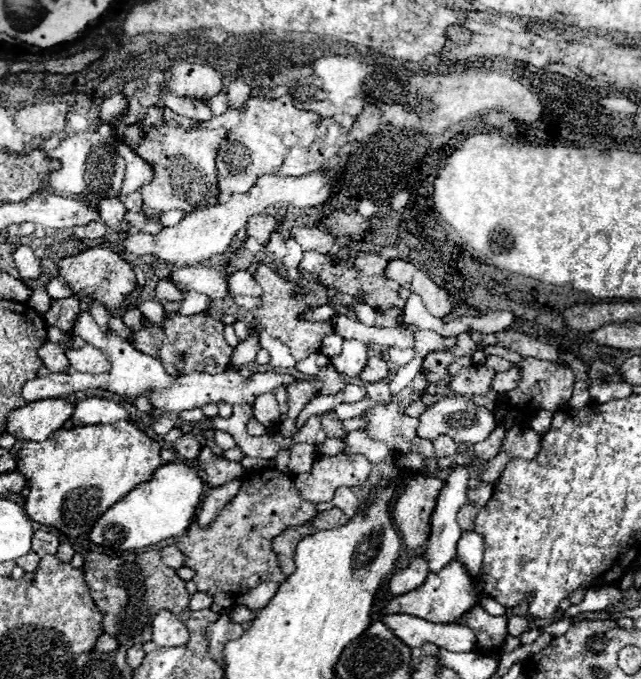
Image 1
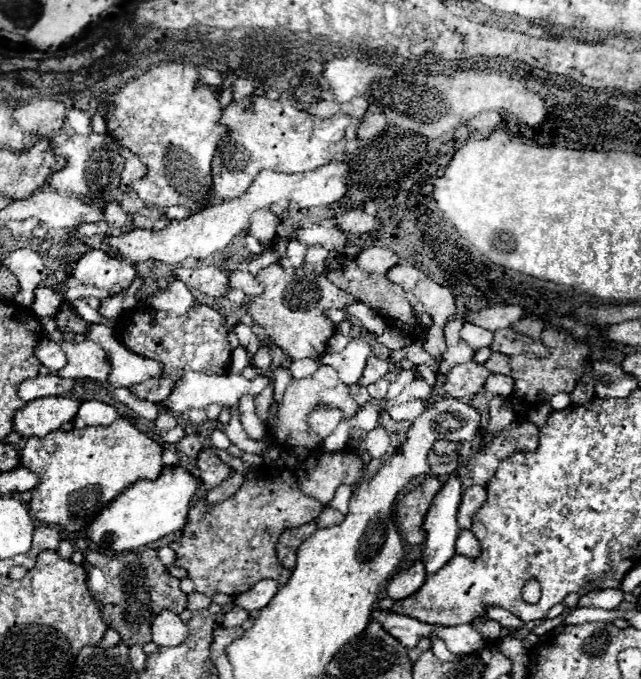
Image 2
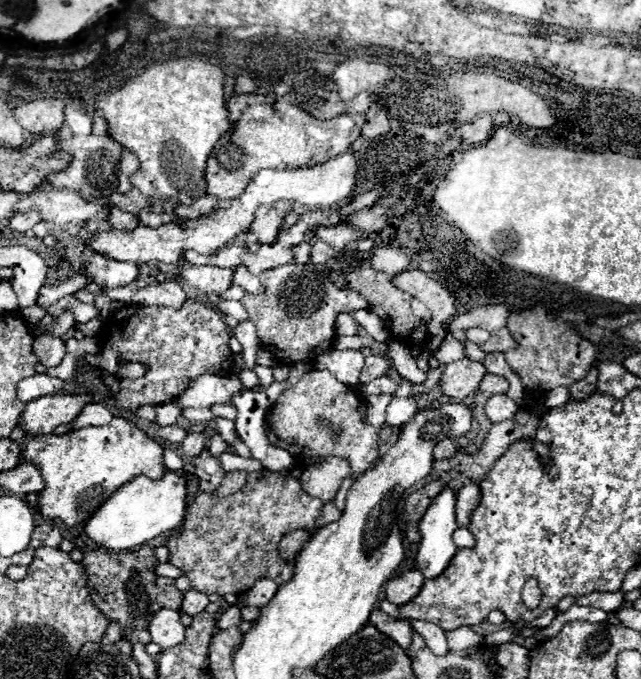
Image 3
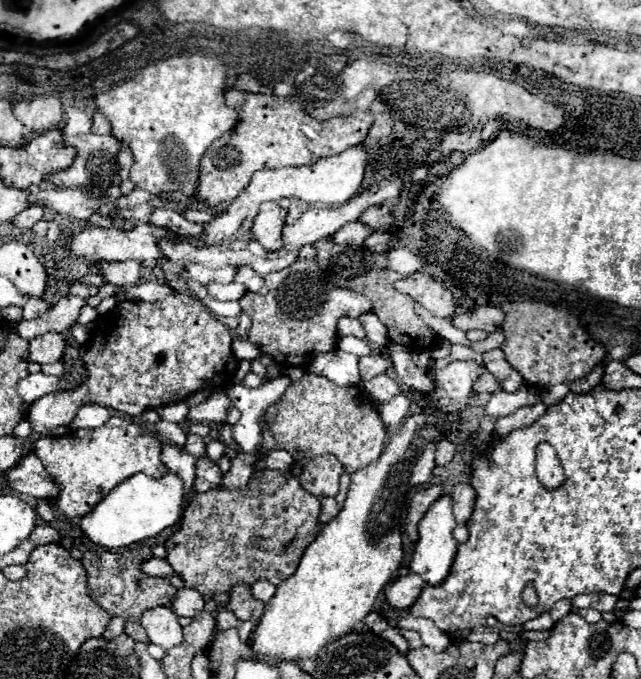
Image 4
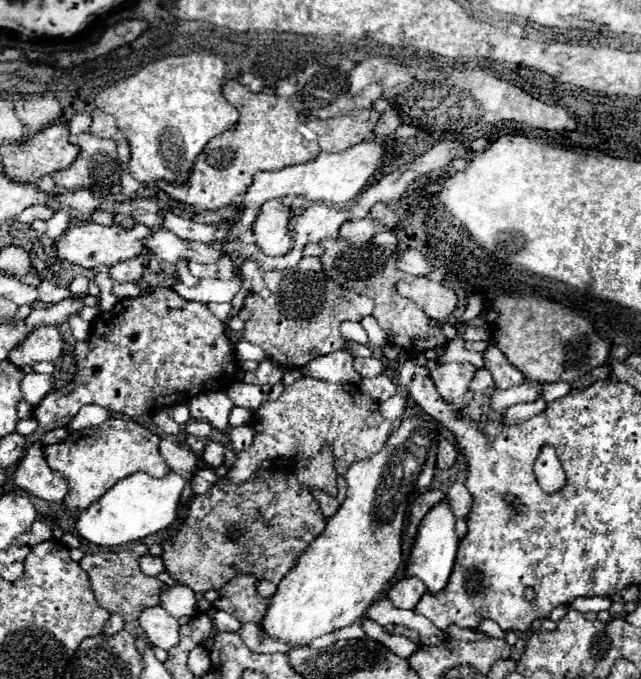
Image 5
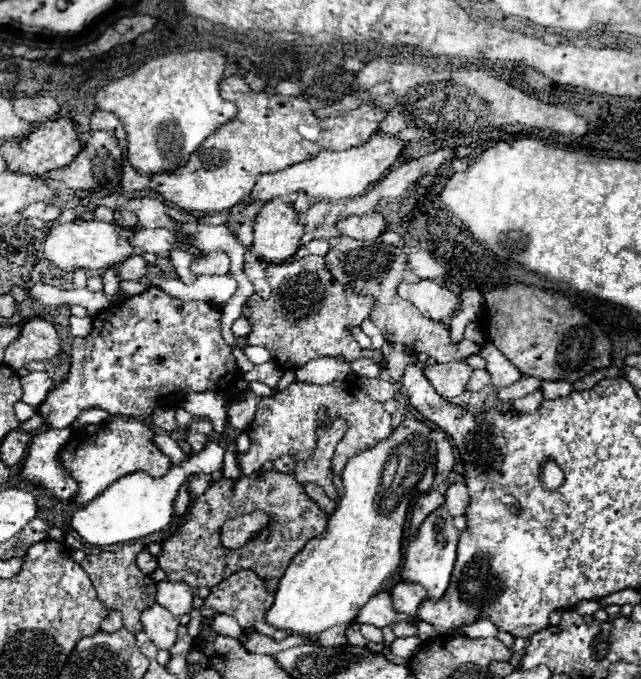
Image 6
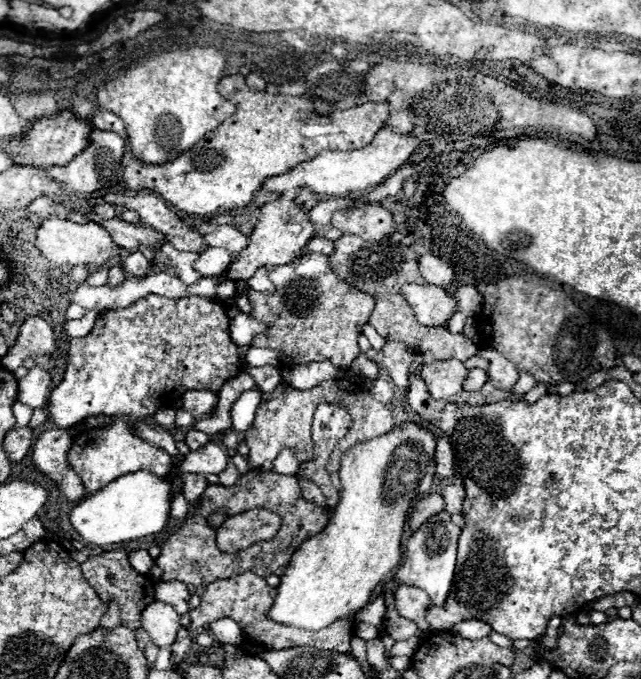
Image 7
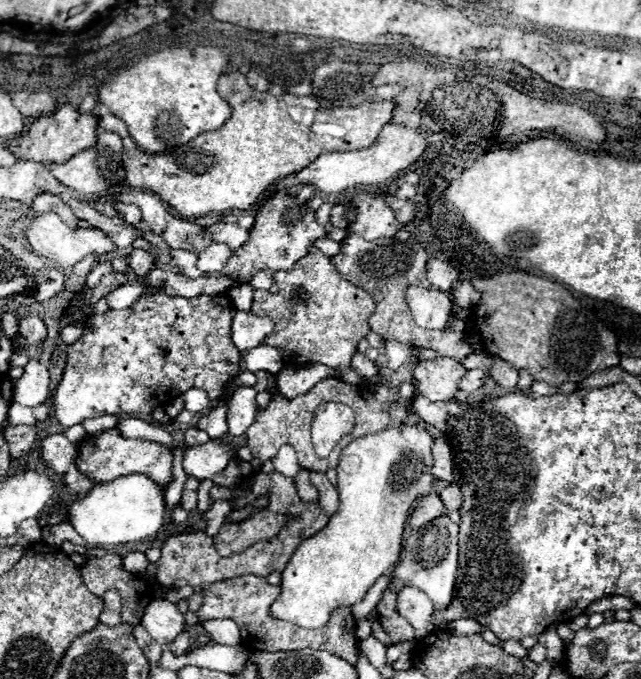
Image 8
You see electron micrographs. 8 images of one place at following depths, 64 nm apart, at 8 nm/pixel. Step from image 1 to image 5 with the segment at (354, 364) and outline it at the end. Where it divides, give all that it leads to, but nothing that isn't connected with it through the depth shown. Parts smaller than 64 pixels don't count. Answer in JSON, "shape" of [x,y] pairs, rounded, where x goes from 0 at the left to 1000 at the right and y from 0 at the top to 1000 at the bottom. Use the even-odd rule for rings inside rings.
{"shape":[[[515,518],[509,524],[496,524],[468,545],[474,554],[521,566],[559,566],[565,560],[552,545],[552,524],[546,518]]]}

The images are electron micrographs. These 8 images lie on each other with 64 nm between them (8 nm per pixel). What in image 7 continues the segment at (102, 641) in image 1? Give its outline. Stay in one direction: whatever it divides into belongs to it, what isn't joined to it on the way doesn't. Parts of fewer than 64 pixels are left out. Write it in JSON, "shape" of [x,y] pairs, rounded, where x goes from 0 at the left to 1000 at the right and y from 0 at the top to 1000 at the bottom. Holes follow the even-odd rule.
{"shape":[[[175,887],[175,890],[168,892],[168,901],[159,907],[156,922],[165,925],[165,928],[178,928],[178,925],[184,925],[187,919],[190,919],[190,913],[187,913],[187,895],[184,895],[181,887]]]}

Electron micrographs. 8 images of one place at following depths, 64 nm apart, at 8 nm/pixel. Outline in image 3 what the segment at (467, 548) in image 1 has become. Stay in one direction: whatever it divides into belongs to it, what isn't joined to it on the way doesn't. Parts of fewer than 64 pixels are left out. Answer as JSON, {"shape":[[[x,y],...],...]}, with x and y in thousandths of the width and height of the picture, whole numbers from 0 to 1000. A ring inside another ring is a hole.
{"shape":[[[711,778],[708,798],[715,807],[739,807],[739,792],[727,778]]]}

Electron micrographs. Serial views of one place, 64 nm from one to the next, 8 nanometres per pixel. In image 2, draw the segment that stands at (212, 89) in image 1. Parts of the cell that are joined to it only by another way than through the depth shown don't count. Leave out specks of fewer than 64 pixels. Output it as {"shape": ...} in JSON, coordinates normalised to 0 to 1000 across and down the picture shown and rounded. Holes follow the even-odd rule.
{"shape":[[[309,97],[309,109],[312,109],[312,118],[315,124],[324,124],[324,127],[346,127],[346,109],[337,106],[337,103],[328,103],[321,97]]]}

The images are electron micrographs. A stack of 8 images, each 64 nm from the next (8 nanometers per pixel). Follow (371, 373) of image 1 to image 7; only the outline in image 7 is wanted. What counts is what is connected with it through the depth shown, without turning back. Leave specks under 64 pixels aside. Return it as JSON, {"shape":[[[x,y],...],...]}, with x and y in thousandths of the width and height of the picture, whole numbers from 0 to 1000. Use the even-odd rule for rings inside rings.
{"shape":[[[562,521],[549,536],[546,536],[546,545],[568,554],[568,557],[590,557],[590,536],[580,533],[577,527],[571,527],[571,521]]]}

